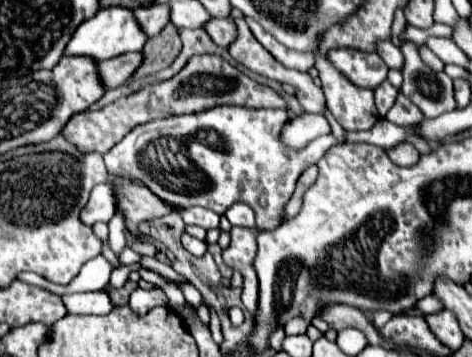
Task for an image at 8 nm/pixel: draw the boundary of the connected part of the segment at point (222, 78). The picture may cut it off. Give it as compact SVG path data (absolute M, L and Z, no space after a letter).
M200 54L192 56L188 64L170 80L148 84L140 88L138 92L118 98L112 104L106 104L100 110L86 110L74 114L68 124L64 126L62 134L66 140L70 140L74 146L78 146L80 152L100 152L104 154L120 142L130 130L134 130L140 124L158 120L158 118L170 118L178 114L196 114L202 110L208 110L212 106L244 106L244 108L282 108L288 110L288 104L284 98L274 92L270 86L258 84L256 80L242 74L238 68L228 64L218 54Z

